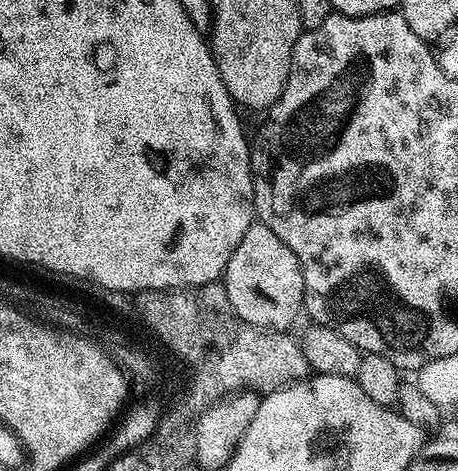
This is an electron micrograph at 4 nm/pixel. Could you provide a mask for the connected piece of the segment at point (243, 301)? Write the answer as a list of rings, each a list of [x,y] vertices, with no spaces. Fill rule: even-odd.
[[[254,221],[247,229],[247,233],[243,233],[243,241],[235,245],[235,253],[231,253],[231,261],[227,261],[225,266],[223,284],[227,297],[233,299],[241,315],[252,320],[253,323],[272,324],[274,331],[288,332],[292,328],[292,323],[296,321],[297,314],[299,316],[302,314],[305,282],[301,272],[301,263],[295,257],[295,253],[291,253],[288,245],[273,232],[268,222]]]

